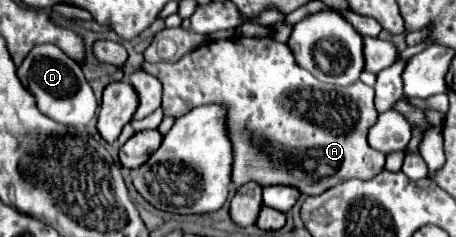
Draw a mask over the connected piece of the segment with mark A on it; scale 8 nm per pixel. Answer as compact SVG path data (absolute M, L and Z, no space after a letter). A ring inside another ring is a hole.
M233 36L227 40L209 42L179 62L145 62L145 72L151 72L163 82L163 110L165 116L179 118L191 108L203 104L225 104L229 110L229 134L233 140L233 184L241 186L257 180L261 186L289 184L307 196L317 196L331 186L351 178L369 180L385 166L385 154L367 144L367 130L377 122L373 104L375 92L363 82L345 88L325 88L309 72L297 66L289 46L271 38L245 38Z

